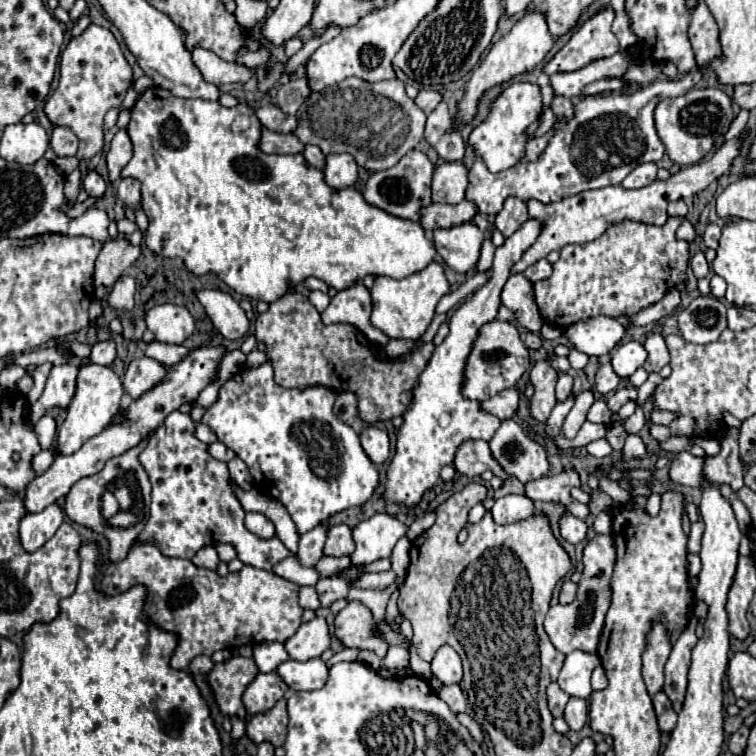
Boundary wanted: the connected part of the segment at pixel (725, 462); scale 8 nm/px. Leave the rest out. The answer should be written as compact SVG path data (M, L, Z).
M729 429L721 453L717 457L707 457L703 465L703 479L707 483L726 483L737 493L743 487L743 465L739 459L739 447L737 447L739 429Z

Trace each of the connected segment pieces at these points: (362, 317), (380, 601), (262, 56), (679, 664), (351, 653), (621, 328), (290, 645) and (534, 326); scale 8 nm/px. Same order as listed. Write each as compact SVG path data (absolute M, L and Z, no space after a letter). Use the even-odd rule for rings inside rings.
M359 283L359 285L353 285L351 289L339 291L331 299L329 307L321 313L321 319L323 319L325 325L329 325L329 323L349 323L349 325L357 327L361 333L365 333L365 337L371 343L385 345L389 341L389 337L371 325L369 315L371 315L371 295Z
M397 577L385 589L361 589L355 587L349 589L349 595L347 595L349 601L351 599L357 599L357 601L361 601L363 605L367 605L373 611L373 633L375 637L381 637L381 631L378 631L378 625L381 625L385 621L385 609L387 609L389 597L391 597L393 591L397 591L397 589L403 587L403 581L405 581L405 577Z
M239 49L239 53L237 53L237 59L235 59L235 63L239 63L239 65L245 65L245 67L251 67L251 69L265 65L267 61L269 61L269 51L267 51L267 49L263 49L263 51Z
M687 627L685 631L681 631L677 641L673 643L673 651L671 651L667 665L665 665L663 691L667 693L669 701L673 703L675 713L681 711L681 705L685 699L687 671L689 671L689 663L691 663L691 649L695 647L695 643L697 643L697 635L695 635L693 627Z
M345 647L343 651L335 653L335 655L327 661L327 665L329 665L329 667L333 667L333 665L335 665L335 663L339 663L339 661L355 661L355 659L357 659L357 655L359 655L359 651L357 651L357 649L349 649L349 647Z
M599 315L587 321L579 321L565 329L565 337L573 343L575 349L587 353L589 357L609 353L627 333L627 327L617 319Z
M315 617L309 623L301 623L297 633L285 641L285 649L291 659L307 661L313 657L321 657L329 643L331 637L325 617Z
M515 273L509 277L503 293L501 293L501 301L507 309L511 309L515 313L515 319L519 325L523 325L529 331L541 331L543 327L543 317L535 305L535 297L533 297L533 283L523 275L523 273Z

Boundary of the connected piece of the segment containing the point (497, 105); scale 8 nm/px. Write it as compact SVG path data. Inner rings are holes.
M513 83L493 101L489 119L485 123L481 123L479 127L475 127L473 133L469 135L471 147L485 161L485 165L489 167L491 173L509 169L519 161L519 157L525 149L523 129L527 129L527 125L531 121L535 121L541 115L541 111L543 111L541 91L537 85L531 85L531 83Z

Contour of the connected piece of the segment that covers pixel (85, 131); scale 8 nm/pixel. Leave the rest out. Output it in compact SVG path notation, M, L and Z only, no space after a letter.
M89 25L83 35L73 37L69 41L65 51L61 53L59 71L59 85L45 103L45 113L51 121L57 121L59 125L67 125L73 129L73 133L79 137L77 159L87 161L103 151L103 117L109 109L121 105L134 81L133 71L127 59L123 57L123 51L113 33L99 25Z

